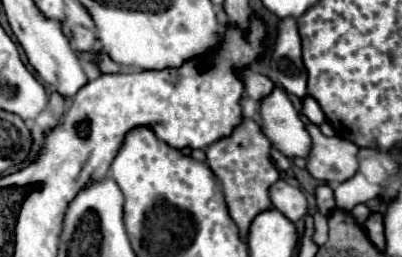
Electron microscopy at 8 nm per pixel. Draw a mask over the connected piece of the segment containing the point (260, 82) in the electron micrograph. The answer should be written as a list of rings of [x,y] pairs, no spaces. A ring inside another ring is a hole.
[[[244,69],[244,71],[240,73],[240,77],[242,77],[242,81],[244,81],[246,93],[248,93],[252,99],[256,99],[256,101],[260,101],[262,97],[266,97],[266,95],[272,91],[272,87],[274,87],[268,77],[264,77],[264,75],[260,75],[260,73],[252,71],[252,69]]]

